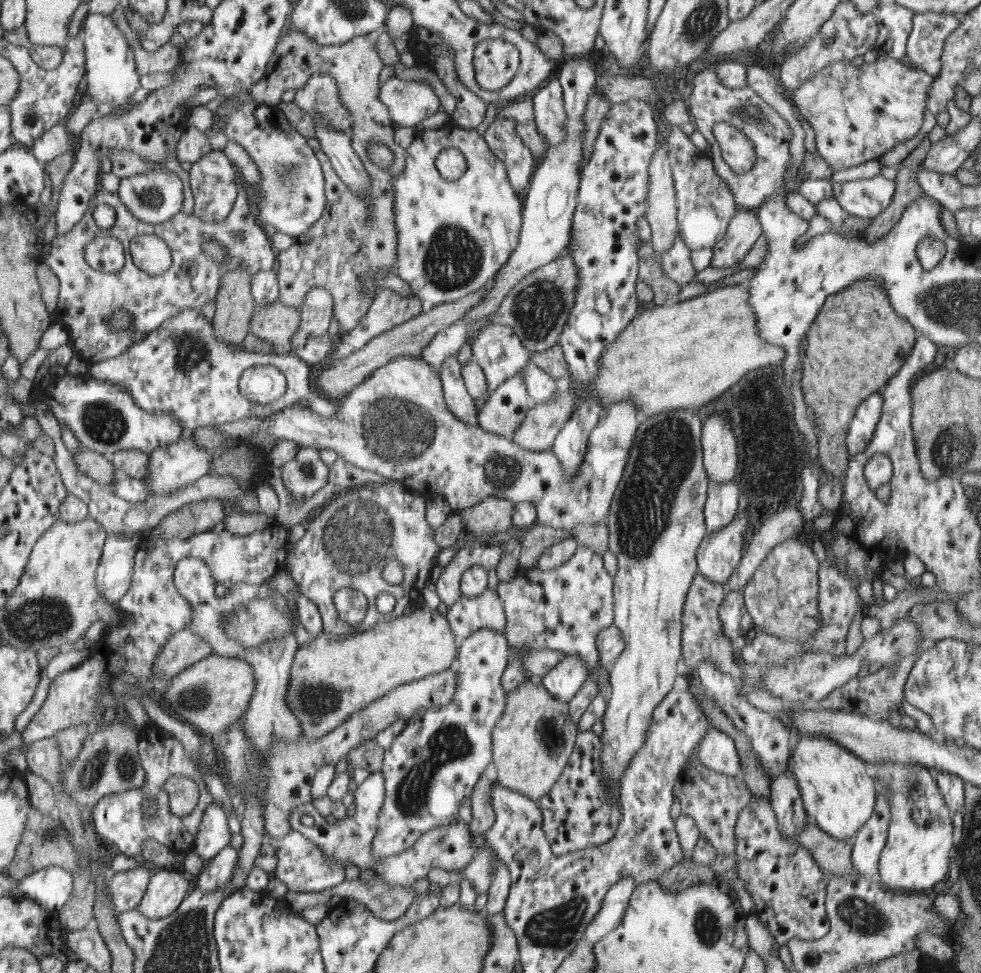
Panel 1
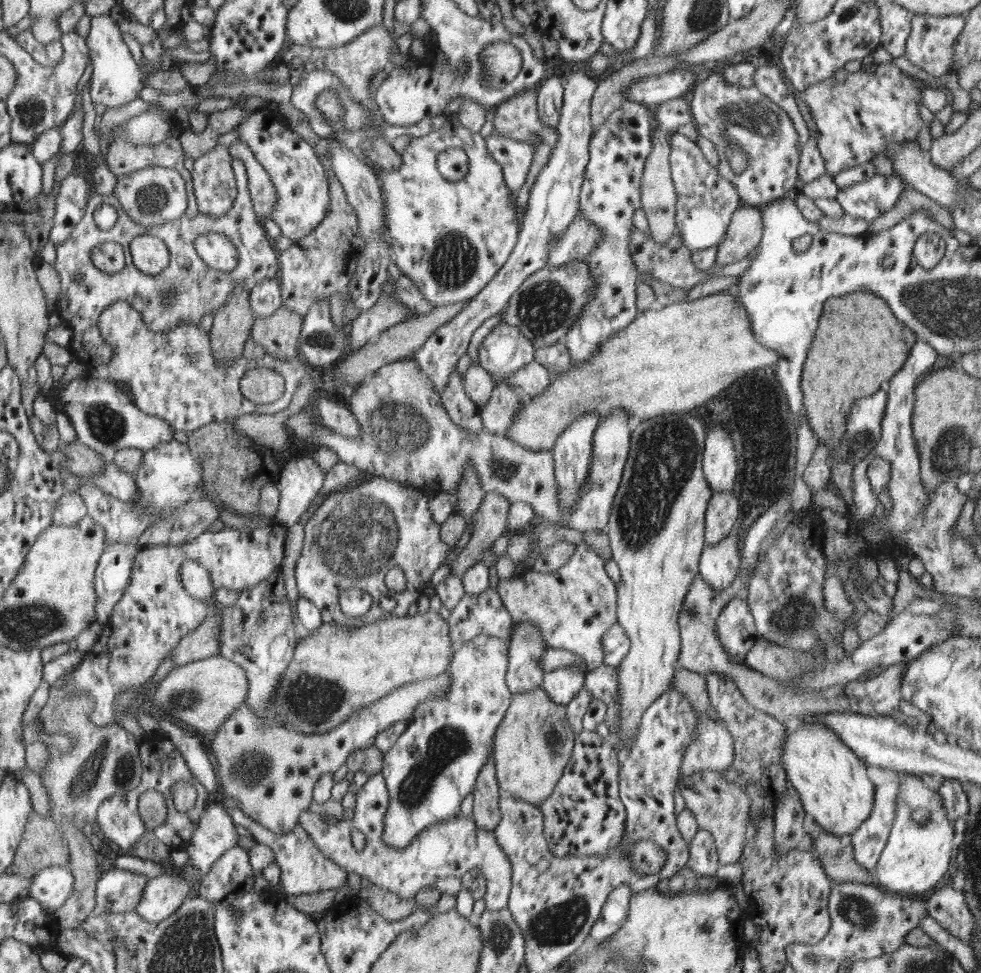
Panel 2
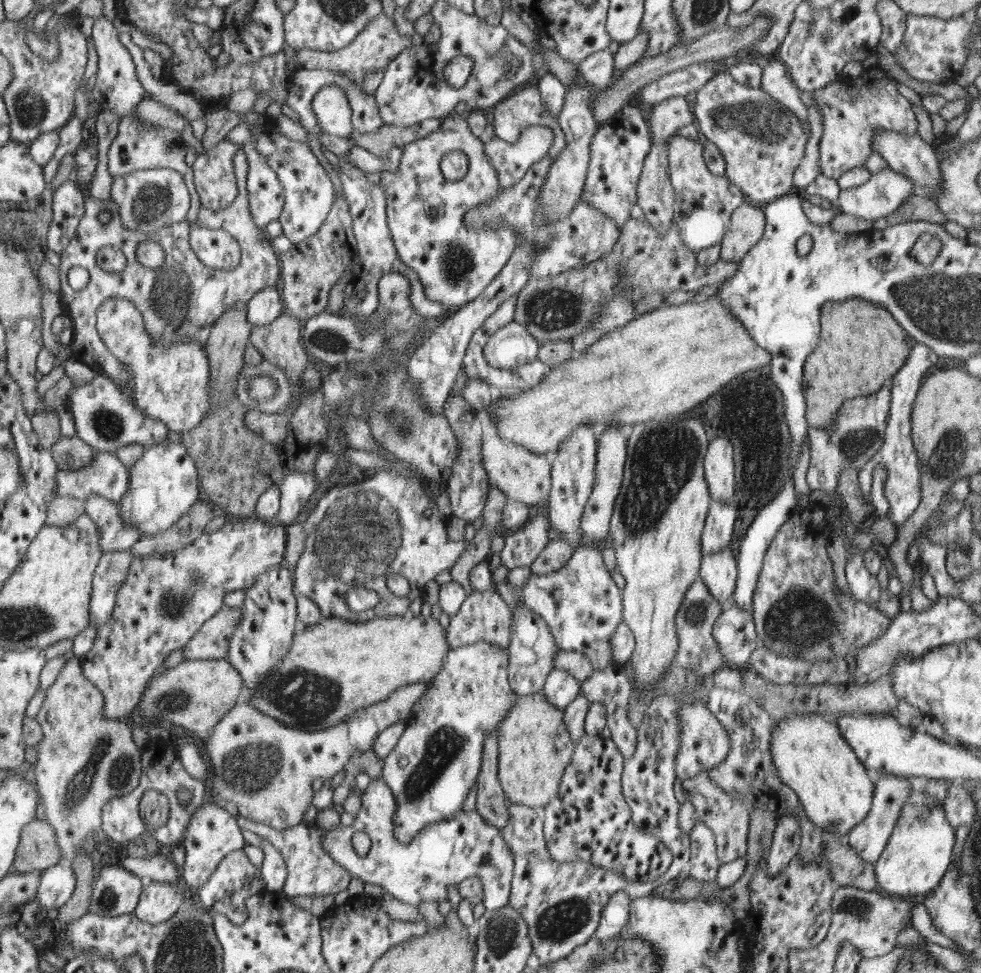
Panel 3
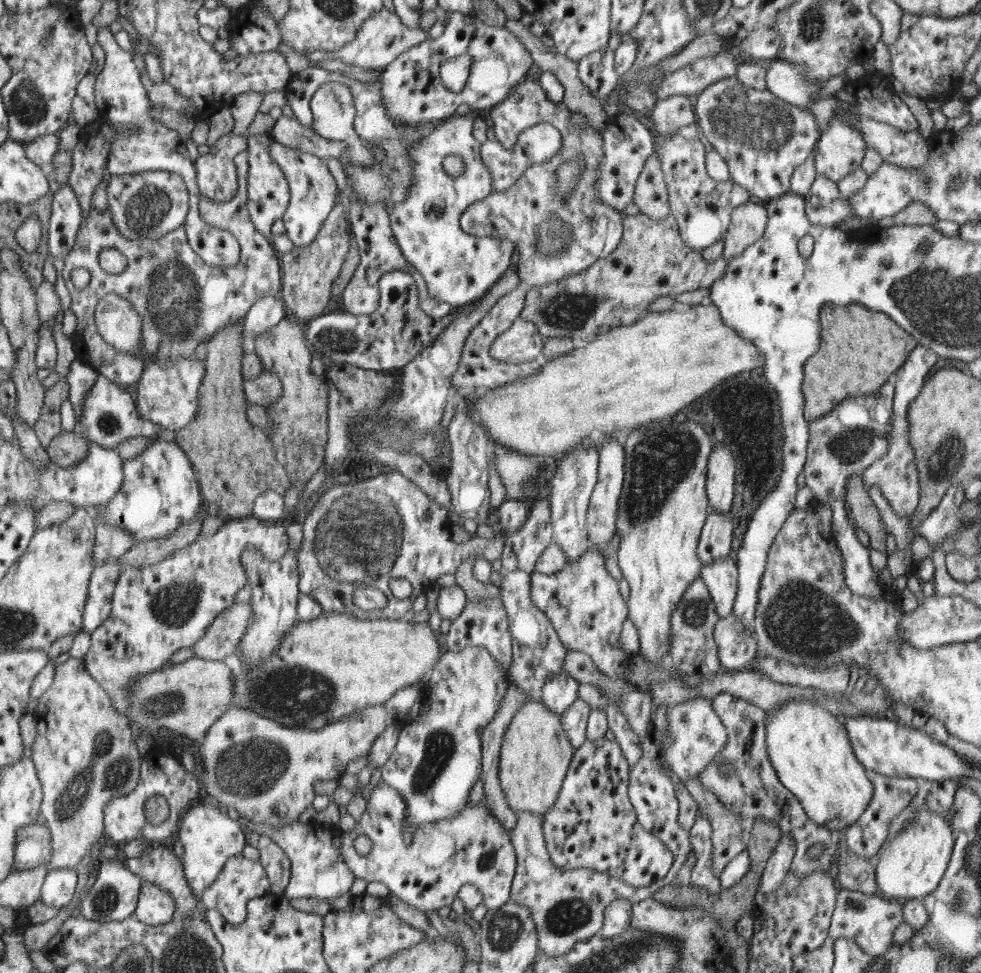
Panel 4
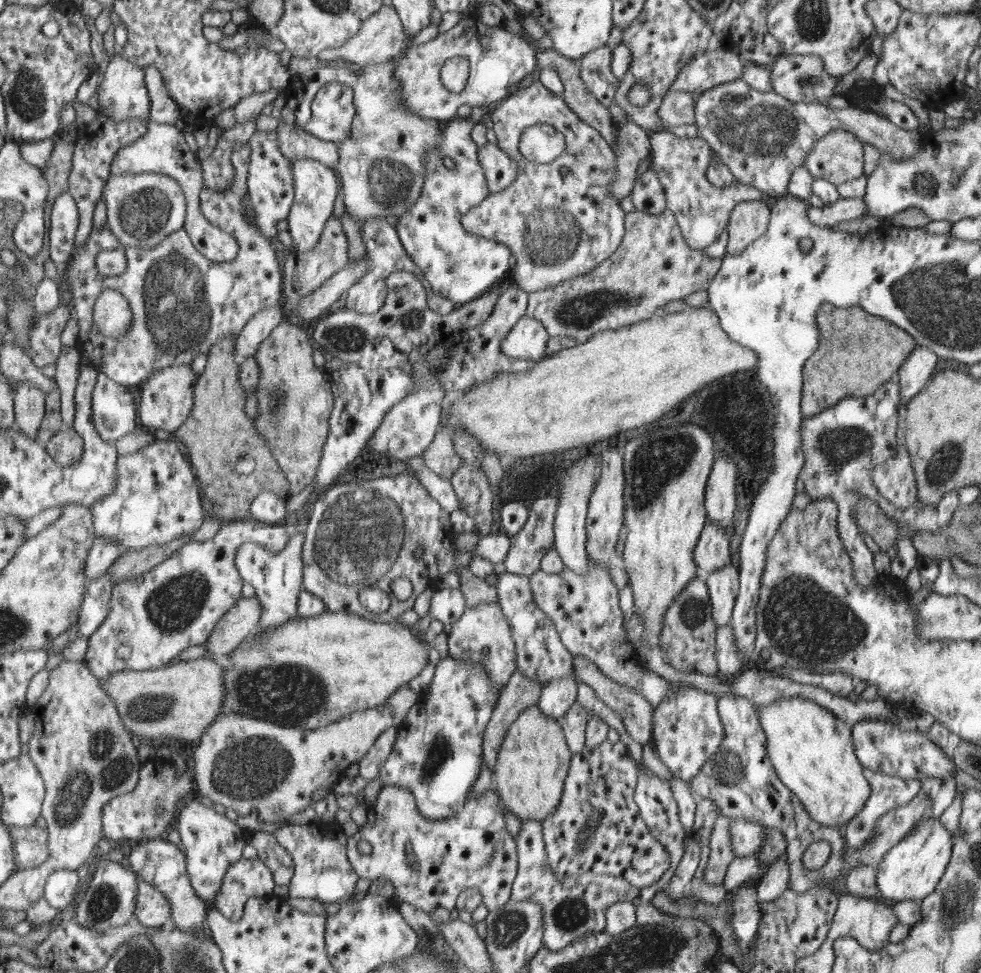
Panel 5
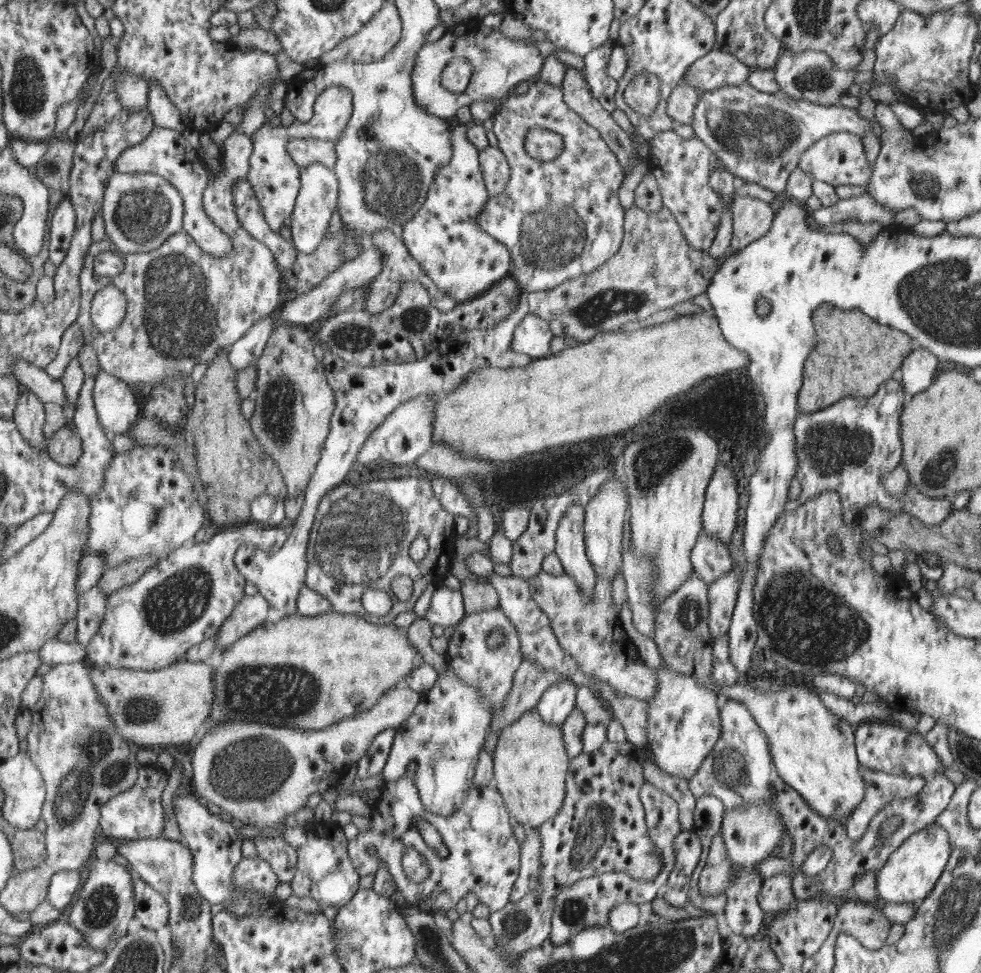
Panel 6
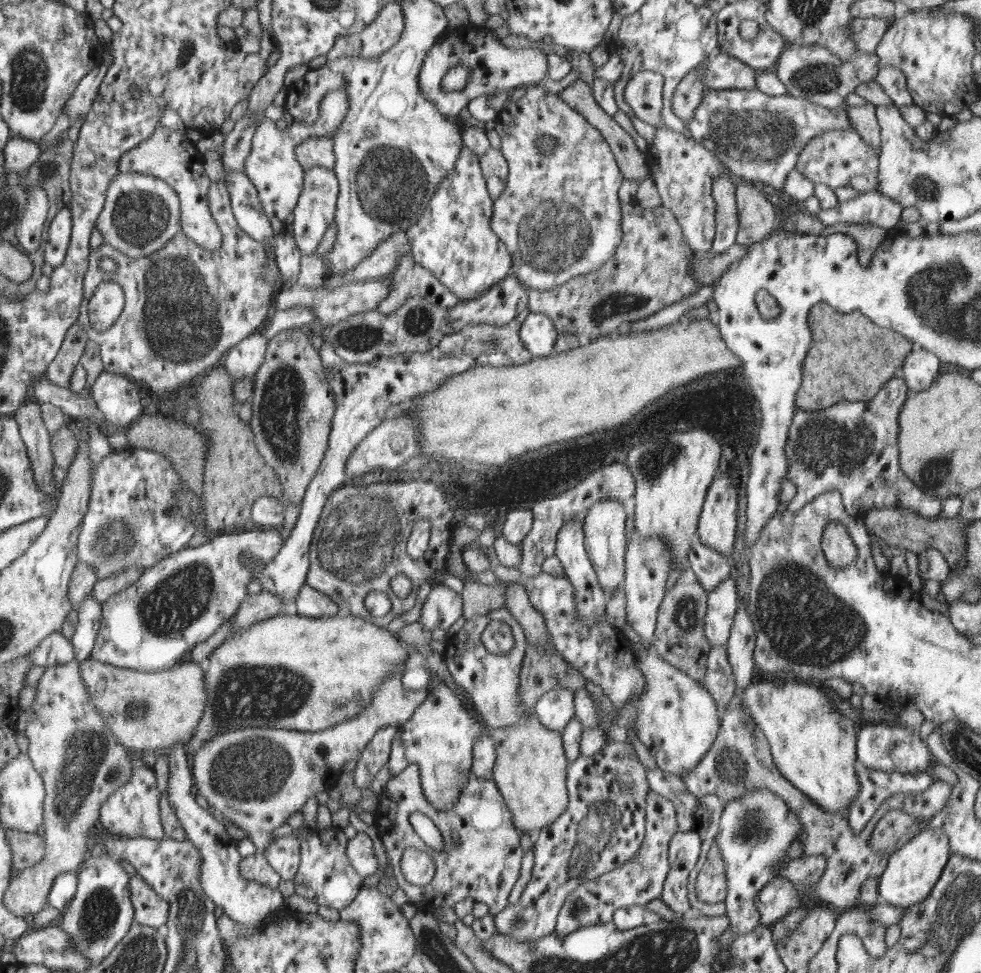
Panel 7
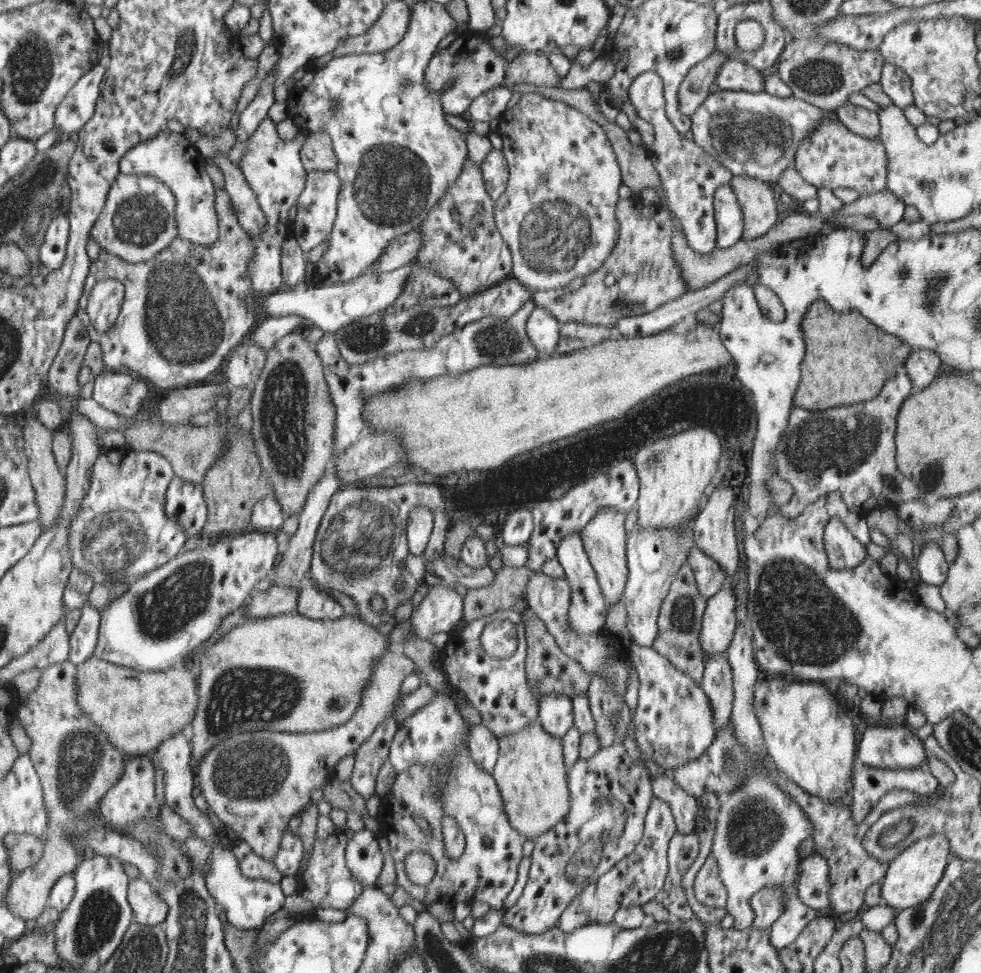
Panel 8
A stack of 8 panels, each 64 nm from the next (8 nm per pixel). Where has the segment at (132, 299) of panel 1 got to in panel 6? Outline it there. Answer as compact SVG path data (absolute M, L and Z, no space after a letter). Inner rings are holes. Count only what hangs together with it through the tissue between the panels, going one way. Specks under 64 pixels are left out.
M235 128L228 137L228 143L221 146L223 172L213 178L208 192L202 194L207 215L228 234L228 237L232 238L234 250L228 256L217 259L216 256L210 256L208 252L204 252L188 232L180 230L155 251L124 255L126 260L124 270L120 275L108 278L108 282L110 286L121 290L124 297L127 297L127 315L118 328L108 332L102 332L96 328L95 322L92 321L95 296L104 289L104 278L99 278L94 272L94 259L102 252L118 251L110 237L104 236L102 241L91 242L91 248L84 259L84 267L80 273L82 309L76 323L83 330L86 342L96 349L102 371L132 385L140 383L152 384L152 387L156 387L158 383L162 383L162 379L170 377L186 380L191 376L197 362L205 362L208 365L220 348L231 346L242 339L254 324L276 313L281 307L282 295L285 292L281 274L278 274L275 254L264 245L264 242L252 237L252 234L243 228L236 211L234 188L240 179L247 178L246 172L249 171L249 162L254 150L253 143L249 134Z

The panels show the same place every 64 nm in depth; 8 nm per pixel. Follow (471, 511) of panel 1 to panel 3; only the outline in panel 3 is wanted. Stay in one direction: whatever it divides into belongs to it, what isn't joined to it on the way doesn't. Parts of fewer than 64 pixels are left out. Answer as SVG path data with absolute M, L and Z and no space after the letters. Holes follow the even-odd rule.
M489 487L489 495L483 510L483 526L476 531L469 549L462 553L458 562L450 570L453 580L463 585L464 591L468 594L472 594L474 591L470 582L470 575L479 562L488 559L492 572L501 565L501 558L498 553L490 555L490 558L487 557L488 550L491 548L492 532L497 534L503 532L503 508L507 501L508 498L502 490Z

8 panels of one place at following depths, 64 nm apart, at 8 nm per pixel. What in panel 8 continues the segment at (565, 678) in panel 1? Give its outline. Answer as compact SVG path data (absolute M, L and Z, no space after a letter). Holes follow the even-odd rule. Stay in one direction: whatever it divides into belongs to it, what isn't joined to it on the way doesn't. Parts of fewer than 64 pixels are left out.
M559 693L542 695L539 702L539 721L544 730L560 740L574 727L574 700Z

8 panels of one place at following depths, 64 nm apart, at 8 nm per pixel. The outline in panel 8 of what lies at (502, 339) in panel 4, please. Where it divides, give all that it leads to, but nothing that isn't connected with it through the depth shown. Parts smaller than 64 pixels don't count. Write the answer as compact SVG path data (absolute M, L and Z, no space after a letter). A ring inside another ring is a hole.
M536 308L527 321L527 335L537 351L544 352L545 357L554 354L556 345L562 337L559 327L559 321L544 308Z

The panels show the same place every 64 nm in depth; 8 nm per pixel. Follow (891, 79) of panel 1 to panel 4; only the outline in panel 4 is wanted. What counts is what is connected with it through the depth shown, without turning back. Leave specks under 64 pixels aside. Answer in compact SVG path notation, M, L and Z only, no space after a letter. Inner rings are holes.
M873 74L870 77L865 75L861 80L849 79L846 86L840 91L836 91L830 98L837 100L837 108L835 108L835 114L826 128L822 131L812 153L817 175L825 176L836 183L860 168L867 149L862 133L849 120L852 113L869 116L870 119L892 125L903 131L916 131L919 128L916 117L905 101L892 91L889 78L886 76L880 77Z

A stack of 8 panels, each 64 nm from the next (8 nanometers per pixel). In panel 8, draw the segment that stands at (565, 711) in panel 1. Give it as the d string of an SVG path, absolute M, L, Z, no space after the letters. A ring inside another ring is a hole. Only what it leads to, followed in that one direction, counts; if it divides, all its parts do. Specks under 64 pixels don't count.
M540 722L497 739L498 759L491 775L498 782L510 823L526 839L535 840L550 831L570 810L563 741L544 730Z

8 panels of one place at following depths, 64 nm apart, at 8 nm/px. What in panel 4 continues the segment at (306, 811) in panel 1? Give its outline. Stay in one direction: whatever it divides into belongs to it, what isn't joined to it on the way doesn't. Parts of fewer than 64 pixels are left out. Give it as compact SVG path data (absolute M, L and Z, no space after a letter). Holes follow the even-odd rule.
M383 781L369 788L365 797L366 811L354 829L339 831L340 854L356 877L358 870L364 870L364 879L368 883L386 884L390 895L398 897L415 910L425 912L451 907L464 886L474 886L483 892L483 903L488 911L510 902L518 871L518 854L515 853L510 833L500 825L482 799L474 806L464 807L451 818L420 825L408 843L403 833L407 826L407 802L404 798ZM362 834L370 838L372 848L364 860L364 866L358 866L354 840Z

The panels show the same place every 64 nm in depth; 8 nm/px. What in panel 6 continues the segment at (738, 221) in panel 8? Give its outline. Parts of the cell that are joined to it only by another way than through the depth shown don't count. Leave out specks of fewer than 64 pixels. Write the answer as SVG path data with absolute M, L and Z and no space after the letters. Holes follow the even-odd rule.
M720 166L715 171L712 171L710 178L710 185L716 189L718 193L722 193L722 197L728 199L728 205L726 211L722 214L722 224L718 228L718 235L715 238L715 242L711 245L711 248L706 250L706 253L710 258L716 259L724 256L729 251L730 243L732 243L733 232L733 214L732 203L730 200L734 197L734 178L735 176L728 172L725 167Z

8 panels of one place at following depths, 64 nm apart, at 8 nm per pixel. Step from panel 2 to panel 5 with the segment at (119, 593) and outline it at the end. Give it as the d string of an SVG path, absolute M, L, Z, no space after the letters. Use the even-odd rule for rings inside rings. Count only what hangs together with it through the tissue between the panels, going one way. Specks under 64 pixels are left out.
M107 572L88 583L76 624L79 635L89 637L105 621L111 607L111 592L114 588L112 583Z

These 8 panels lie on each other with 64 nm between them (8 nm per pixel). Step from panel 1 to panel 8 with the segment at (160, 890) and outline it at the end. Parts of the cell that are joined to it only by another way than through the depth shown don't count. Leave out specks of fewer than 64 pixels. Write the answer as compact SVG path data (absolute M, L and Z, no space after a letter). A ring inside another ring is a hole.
M142 877L131 881L127 900L134 912L134 923L160 925L170 910L167 901Z

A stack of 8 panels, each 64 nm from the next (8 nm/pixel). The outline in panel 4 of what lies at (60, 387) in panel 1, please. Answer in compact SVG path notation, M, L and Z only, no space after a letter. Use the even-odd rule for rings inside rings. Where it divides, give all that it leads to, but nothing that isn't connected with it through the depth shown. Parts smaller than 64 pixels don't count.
M98 374L96 383L86 393L85 409L81 418L78 418L77 430L86 440L113 449L116 449L117 444L127 438L144 437L148 442L156 441L157 434L162 428L138 416L139 410L136 410L136 405L137 402L134 402L134 398L123 390L123 386Z

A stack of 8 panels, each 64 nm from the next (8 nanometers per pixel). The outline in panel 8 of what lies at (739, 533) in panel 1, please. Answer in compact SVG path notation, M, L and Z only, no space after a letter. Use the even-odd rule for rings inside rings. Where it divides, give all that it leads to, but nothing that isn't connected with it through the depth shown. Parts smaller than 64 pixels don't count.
M726 582L714 596L707 599L707 608L703 615L700 641L708 656L726 654L731 646L736 630L734 614L736 598L731 585Z

